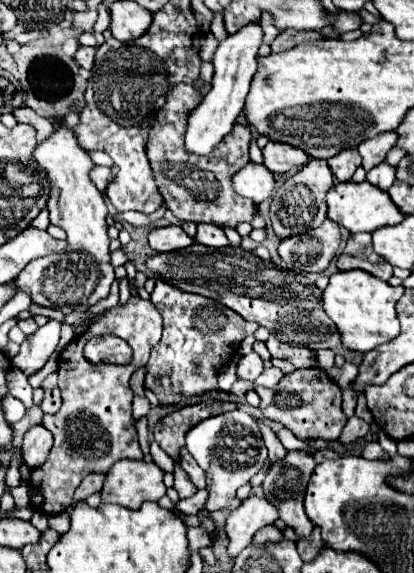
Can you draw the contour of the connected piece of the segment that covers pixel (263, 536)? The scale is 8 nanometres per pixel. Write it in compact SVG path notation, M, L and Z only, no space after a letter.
M266 525L254 535L254 543L270 543L270 541L280 541L280 539L282 539L282 531L274 525Z

